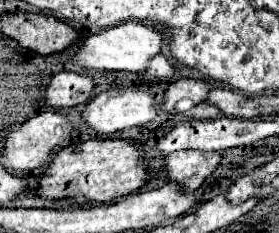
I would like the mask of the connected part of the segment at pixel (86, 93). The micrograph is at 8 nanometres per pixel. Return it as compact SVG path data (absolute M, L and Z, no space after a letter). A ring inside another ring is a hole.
M60 71L52 77L46 89L46 103L50 107L74 107L88 103L92 99L94 81L88 75L80 75L74 71Z

